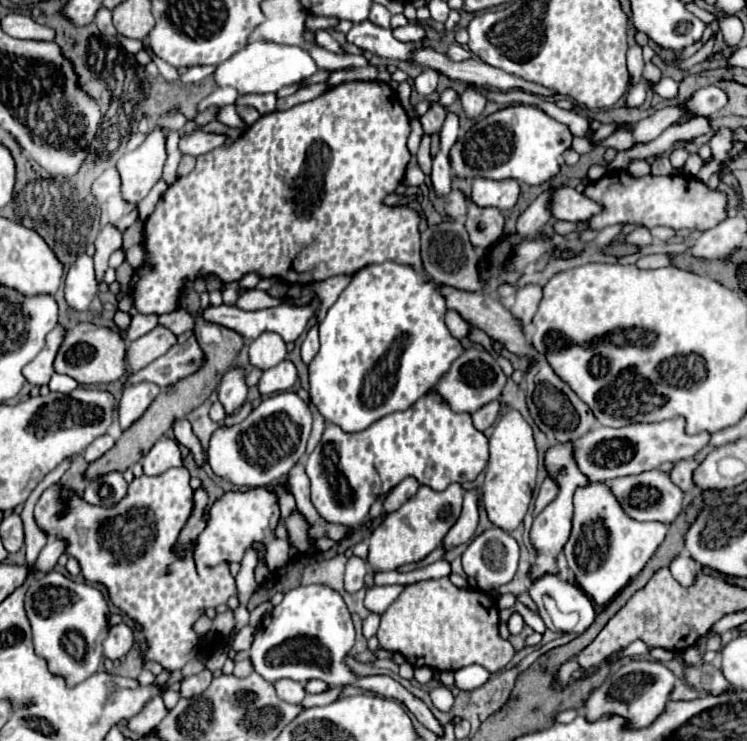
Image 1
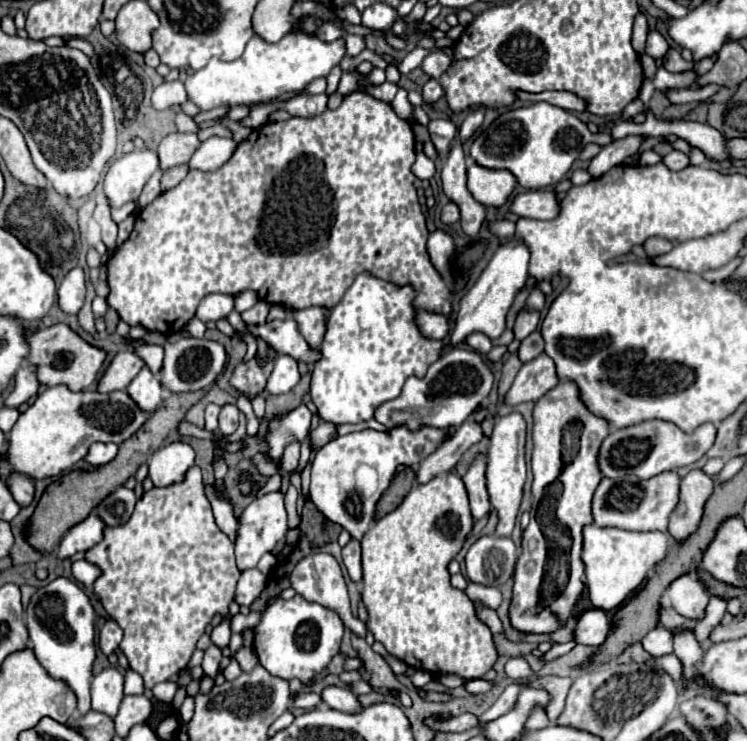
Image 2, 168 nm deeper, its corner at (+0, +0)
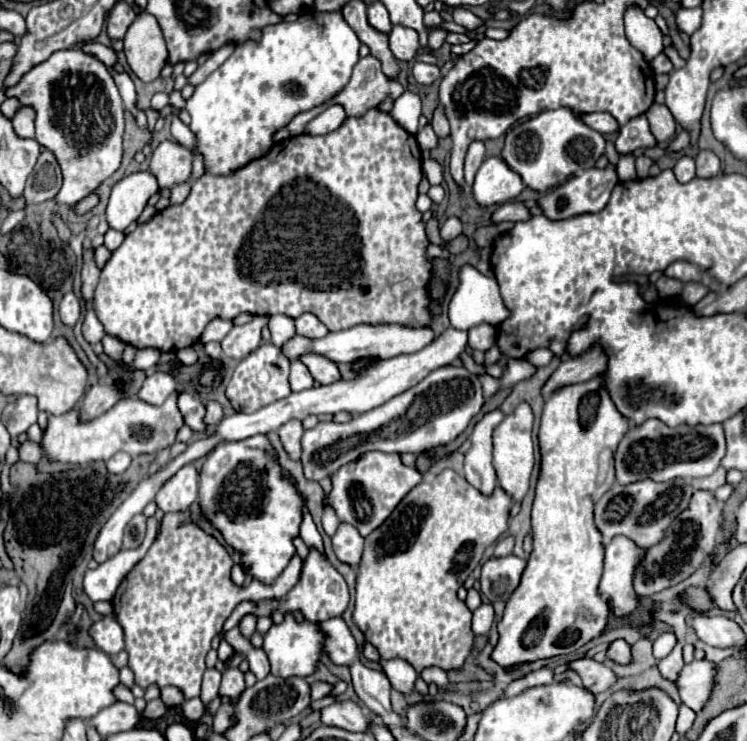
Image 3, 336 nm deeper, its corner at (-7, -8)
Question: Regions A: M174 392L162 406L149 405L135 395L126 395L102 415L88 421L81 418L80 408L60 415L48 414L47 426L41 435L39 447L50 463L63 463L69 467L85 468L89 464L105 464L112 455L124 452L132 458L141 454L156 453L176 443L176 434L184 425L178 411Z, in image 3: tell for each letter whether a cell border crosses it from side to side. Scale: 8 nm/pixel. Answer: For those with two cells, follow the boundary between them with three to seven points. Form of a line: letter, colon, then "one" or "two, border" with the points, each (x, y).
A: one

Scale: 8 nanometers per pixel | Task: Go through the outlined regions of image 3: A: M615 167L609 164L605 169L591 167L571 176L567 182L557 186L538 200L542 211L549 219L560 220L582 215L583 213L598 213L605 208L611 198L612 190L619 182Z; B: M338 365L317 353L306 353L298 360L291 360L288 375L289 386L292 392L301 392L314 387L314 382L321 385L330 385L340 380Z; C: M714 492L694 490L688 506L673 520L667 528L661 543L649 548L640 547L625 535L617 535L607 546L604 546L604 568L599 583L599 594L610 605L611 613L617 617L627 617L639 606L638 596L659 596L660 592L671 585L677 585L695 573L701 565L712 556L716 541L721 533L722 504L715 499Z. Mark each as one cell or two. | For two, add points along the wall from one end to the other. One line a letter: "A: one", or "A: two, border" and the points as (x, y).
A: one
B: two, border (297, 360), (308, 370), (314, 381)
C: two, border (647, 548), (634, 571), (633, 590), (638, 595)

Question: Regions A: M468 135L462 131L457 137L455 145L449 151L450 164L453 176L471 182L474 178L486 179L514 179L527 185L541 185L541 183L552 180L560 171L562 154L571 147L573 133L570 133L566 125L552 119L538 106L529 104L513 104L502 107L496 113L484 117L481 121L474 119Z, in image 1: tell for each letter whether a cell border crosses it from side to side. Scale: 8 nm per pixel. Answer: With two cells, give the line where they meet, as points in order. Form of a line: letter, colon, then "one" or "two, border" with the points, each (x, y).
A: one

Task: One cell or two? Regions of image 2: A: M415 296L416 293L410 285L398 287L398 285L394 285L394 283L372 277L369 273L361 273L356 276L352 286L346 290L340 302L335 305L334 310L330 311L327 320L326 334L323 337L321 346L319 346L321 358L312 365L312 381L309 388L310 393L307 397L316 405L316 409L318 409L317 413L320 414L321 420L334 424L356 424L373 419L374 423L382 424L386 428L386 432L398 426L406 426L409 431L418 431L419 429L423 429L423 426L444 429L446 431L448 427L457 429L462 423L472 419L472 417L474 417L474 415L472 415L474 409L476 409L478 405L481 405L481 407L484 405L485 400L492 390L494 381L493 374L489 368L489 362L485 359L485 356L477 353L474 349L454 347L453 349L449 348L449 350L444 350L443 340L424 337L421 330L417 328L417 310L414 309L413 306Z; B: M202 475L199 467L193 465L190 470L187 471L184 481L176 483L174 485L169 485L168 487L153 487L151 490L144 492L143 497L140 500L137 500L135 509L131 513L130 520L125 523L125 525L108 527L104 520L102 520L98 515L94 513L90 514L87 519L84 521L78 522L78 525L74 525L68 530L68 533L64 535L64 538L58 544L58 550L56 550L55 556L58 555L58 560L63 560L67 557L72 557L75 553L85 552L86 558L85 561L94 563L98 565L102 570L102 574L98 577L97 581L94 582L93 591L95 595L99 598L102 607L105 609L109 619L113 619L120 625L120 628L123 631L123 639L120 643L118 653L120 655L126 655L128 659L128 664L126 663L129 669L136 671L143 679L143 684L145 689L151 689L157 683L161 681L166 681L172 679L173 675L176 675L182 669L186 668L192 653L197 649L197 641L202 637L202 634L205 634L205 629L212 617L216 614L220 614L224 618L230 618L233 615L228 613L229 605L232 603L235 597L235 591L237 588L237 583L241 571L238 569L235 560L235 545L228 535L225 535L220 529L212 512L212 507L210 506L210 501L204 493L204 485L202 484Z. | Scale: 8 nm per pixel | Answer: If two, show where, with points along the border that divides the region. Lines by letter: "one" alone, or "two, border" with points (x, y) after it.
A: two, border (445, 350), (422, 376), (411, 376), (395, 397), (381, 403), (373, 411), (373, 418)
B: two, border (107, 526), (102, 531), (101, 539), (85, 552)

